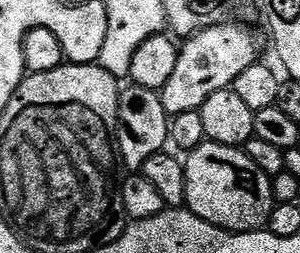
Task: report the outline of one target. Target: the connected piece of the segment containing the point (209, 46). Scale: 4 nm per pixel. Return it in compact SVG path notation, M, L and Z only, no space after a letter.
M238 21L218 23L214 27L197 31L181 44L176 69L172 69L168 85L164 85L160 92L167 116L201 109L212 93L227 90L234 84L236 77L248 69L248 65L259 62L259 59L258 43L253 33L241 27Z

